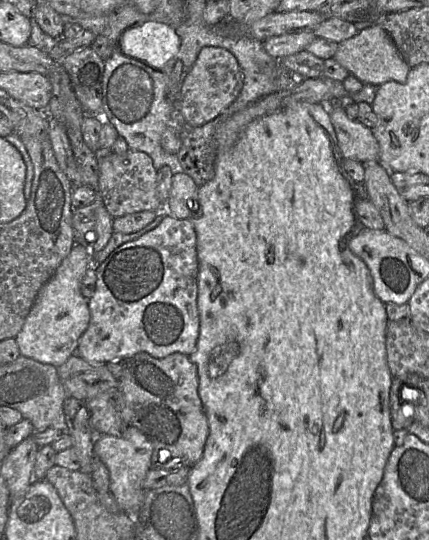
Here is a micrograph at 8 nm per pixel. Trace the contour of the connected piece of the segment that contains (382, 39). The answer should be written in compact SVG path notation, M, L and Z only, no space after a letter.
M371 26L338 45L333 59L363 84L380 86L388 81L404 83L408 77L410 66L402 58L388 33L380 26Z

